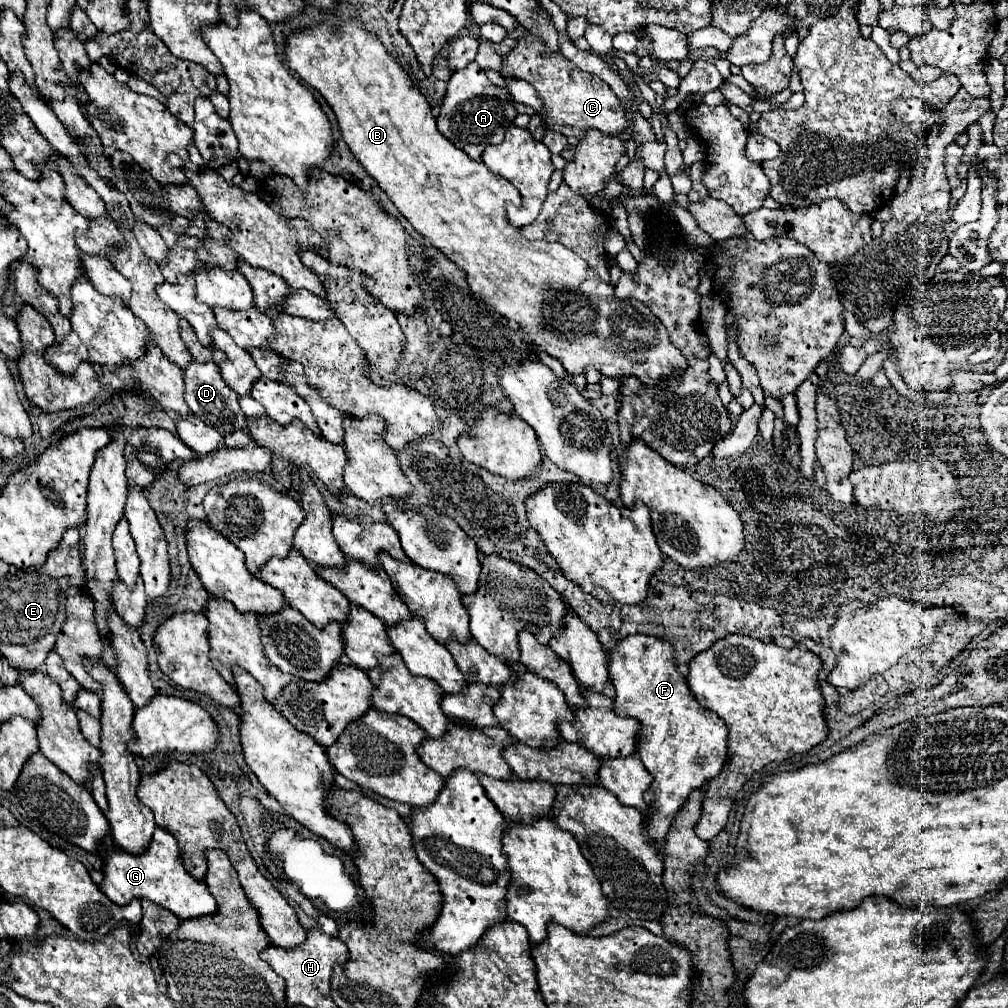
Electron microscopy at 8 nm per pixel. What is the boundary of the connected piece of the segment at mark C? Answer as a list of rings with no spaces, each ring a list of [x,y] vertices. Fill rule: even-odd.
[[[534,35],[522,37],[518,45],[504,57],[502,73],[526,79],[538,91],[548,109],[548,113],[544,115],[546,127],[564,133],[566,137],[582,139],[588,129],[598,129],[604,135],[618,135],[630,125],[628,111],[622,107],[610,85],[606,85],[600,77],[578,69],[564,55],[550,53]]]

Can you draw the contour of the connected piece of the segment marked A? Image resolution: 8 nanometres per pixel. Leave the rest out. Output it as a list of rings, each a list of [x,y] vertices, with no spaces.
[[[470,61],[464,69],[452,73],[448,81],[448,91],[438,117],[438,131],[458,149],[462,149],[470,159],[478,161],[488,145],[500,143],[504,139],[504,133],[514,125],[516,115],[518,111],[508,89],[494,85],[476,65],[476,61]]]

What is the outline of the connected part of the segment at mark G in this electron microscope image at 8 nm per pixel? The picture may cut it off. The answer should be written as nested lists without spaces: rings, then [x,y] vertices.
[[[158,829],[154,831],[152,843],[142,855],[130,855],[112,849],[106,865],[104,865],[104,883],[102,891],[106,897],[116,905],[128,905],[132,899],[150,899],[162,909],[172,911],[180,921],[192,917],[212,917],[216,915],[216,899],[204,885],[204,881],[194,879],[180,857],[178,841],[168,831]]]

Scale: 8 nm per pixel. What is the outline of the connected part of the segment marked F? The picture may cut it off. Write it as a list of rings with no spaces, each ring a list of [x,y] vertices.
[[[630,635],[614,643],[608,663],[608,673],[616,689],[614,711],[624,717],[636,717],[644,725],[638,751],[644,767],[654,777],[646,801],[656,813],[644,819],[648,823],[646,837],[654,843],[664,841],[676,813],[684,807],[688,793],[716,777],[728,759],[726,723],[696,701],[686,677],[678,673],[674,655],[676,649],[660,637]]]

